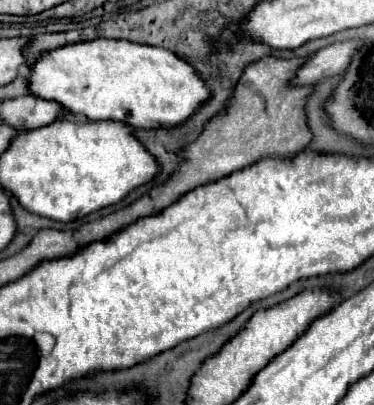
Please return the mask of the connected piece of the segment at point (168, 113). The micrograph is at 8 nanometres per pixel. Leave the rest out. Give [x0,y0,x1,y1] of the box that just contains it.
[28,39,210,129]

